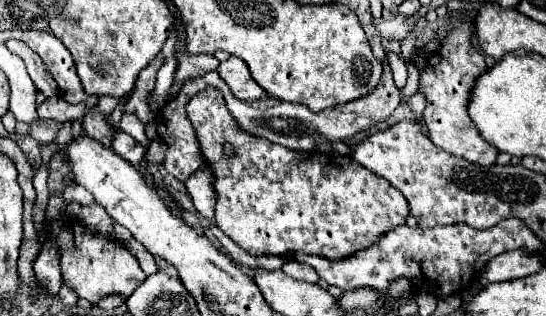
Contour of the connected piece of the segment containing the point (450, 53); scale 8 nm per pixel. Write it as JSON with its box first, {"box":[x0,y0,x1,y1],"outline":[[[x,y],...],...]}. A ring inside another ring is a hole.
{"box":[418,22,498,166],"outline":[[[458,22],[454,26],[454,30],[444,38],[438,52],[426,58],[426,66],[418,66],[420,72],[418,92],[426,96],[424,118],[430,130],[430,140],[444,152],[450,152],[454,156],[464,156],[464,160],[472,164],[492,166],[498,150],[480,138],[478,130],[474,128],[466,112],[472,84],[486,70],[484,56],[472,46],[474,32],[476,32],[474,24],[470,22]]]}

